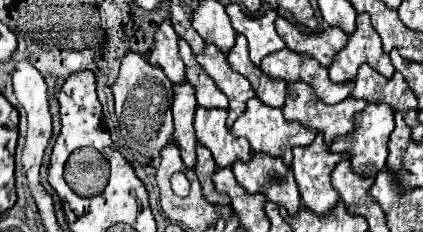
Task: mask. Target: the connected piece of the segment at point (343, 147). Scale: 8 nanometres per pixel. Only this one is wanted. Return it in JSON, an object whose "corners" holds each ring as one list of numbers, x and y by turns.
{"corners":[[370,103,364,111,356,113,356,129,344,137,337,137,330,150,334,153,348,153,350,163,360,175,374,175,386,163,388,155,388,137,394,129,394,109,384,103]]}

